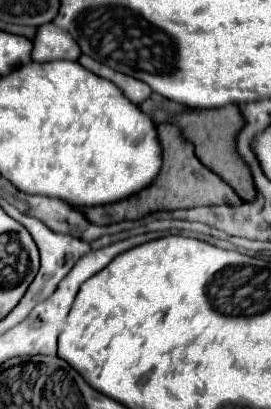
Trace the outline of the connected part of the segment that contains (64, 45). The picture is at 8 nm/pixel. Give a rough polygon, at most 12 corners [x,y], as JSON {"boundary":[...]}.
{"boundary":[[55,24],[39,26],[33,60],[77,60],[81,48]]}

